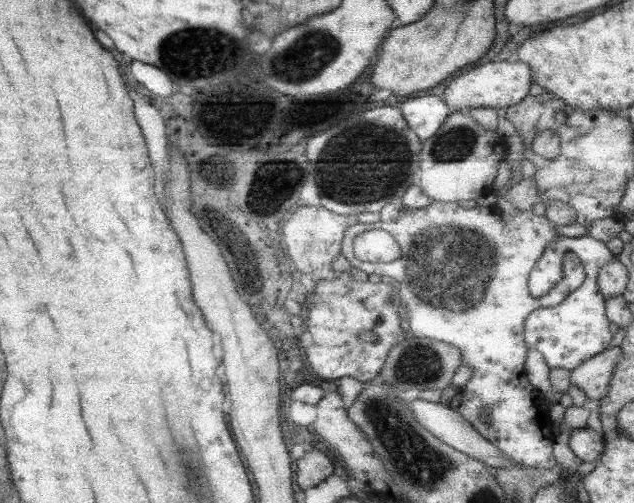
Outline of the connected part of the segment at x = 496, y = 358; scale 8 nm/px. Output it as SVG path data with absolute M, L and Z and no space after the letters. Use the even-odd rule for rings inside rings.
M433 202L431 205L422 207L422 208L405 208L401 216L397 217L396 221L390 223L383 223L379 221L378 223L363 224L358 222L357 224L348 227L347 232L345 233L345 238L343 238L342 243L342 254L341 260L343 260L346 265L349 267L356 267L365 271L368 275L373 275L376 273L379 276L388 275L392 277L394 281L399 281L401 283L401 303L405 303L406 309L401 309L401 313L408 313L410 320L406 324L406 329L408 334L412 337L427 337L429 339L434 339L435 341L445 342L455 347L458 347L462 353L462 364L469 365L473 370L473 375L471 379L464 385L463 388L458 388L457 394L452 398L450 406L458 411L469 423L473 426L482 436L485 436L486 440L489 440L491 443L494 443L506 456L509 456L513 459L513 463L522 464L525 466L537 468L537 469L553 469L558 465L558 461L553 455L553 446L554 440L557 437L553 434L553 428L556 425L554 419L550 416L550 406L551 403L546 399L546 396L543 393L539 393L536 387L531 385L529 379L527 379L525 371L525 363L527 359L528 346L526 339L524 338L524 323L525 318L529 313L534 309L542 307L553 307L561 303L567 296L569 296L575 289L581 287L586 278L586 273L584 270L584 265L581 263L581 260L575 259L575 255L571 257L565 257L565 263L563 263L563 281L559 281L553 289L549 291L546 295L539 297L539 299L531 296L529 294L528 279L530 271L534 268L534 265L541 259L545 251L545 247L549 242L557 241L561 234L559 234L558 227L547 219L545 216L540 216L533 214L532 211L518 211L514 215L509 215L505 213L499 205L494 205L490 207L477 206L475 208L464 209L463 207L457 207L458 203L437 203ZM371 229L383 229L388 233L393 235L393 238L400 245L401 257L399 259L389 262L389 263L369 263L357 260L355 253L353 251L354 240L357 235L362 232L371 230ZM484 409L488 409L488 420L484 424L481 420L481 413Z

